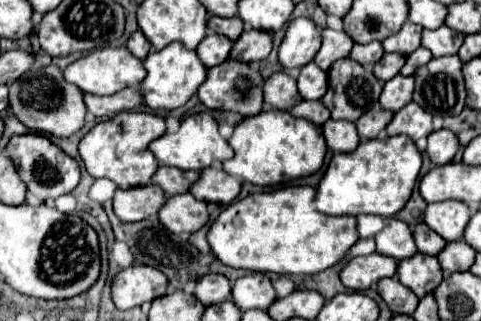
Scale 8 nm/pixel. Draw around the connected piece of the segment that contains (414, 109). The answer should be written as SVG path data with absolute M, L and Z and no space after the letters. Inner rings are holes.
M410 102L402 110L398 110L394 114L394 118L390 120L390 124L386 126L386 134L388 136L406 134L412 140L428 136L430 132L432 132L432 116L428 116L428 112L424 112L414 102Z

